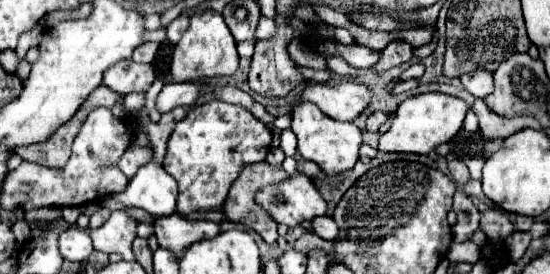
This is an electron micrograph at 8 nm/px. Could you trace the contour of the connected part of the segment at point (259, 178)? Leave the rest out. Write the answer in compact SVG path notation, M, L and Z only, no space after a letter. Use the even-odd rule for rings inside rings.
M256 162L254 166L244 166L240 176L234 180L234 186L230 186L230 192L228 192L228 198L224 202L224 214L230 222L238 222L238 224L244 224L248 228L252 228L254 232L258 232L264 242L268 244L274 244L278 240L278 222L274 222L274 218L270 218L270 214L266 214L262 210L262 206L258 206L254 202L254 194L258 190L262 190L262 186L272 186L272 184L278 184L278 182L284 182L288 178L288 174L284 172L284 168L278 168L278 166L272 166L268 162Z

